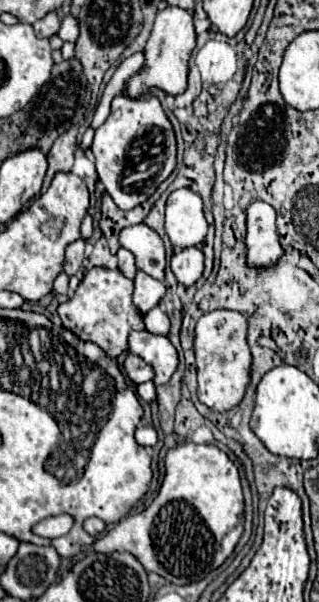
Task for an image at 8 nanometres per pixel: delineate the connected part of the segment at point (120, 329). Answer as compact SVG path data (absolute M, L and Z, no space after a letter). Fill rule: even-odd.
M93 267L85 273L75 295L57 307L63 327L73 331L79 339L97 343L109 357L117 359L129 351L129 333L133 329L145 329L143 315L131 301L133 281L127 279L119 269Z

